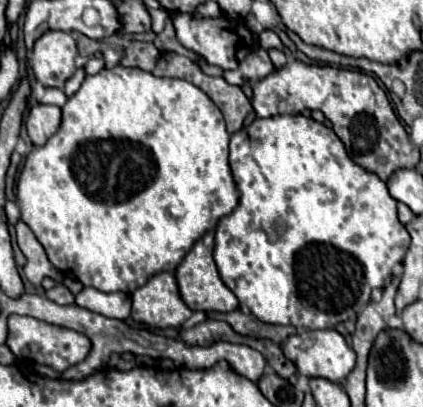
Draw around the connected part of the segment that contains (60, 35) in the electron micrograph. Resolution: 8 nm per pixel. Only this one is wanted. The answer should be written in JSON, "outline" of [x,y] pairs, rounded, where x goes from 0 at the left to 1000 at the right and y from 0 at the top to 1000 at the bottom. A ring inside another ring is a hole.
{"outline":[[[121,74],[106,79],[69,133],[78,182],[102,211],[149,216],[163,187],[173,187],[182,143],[182,108],[163,79]]]}

